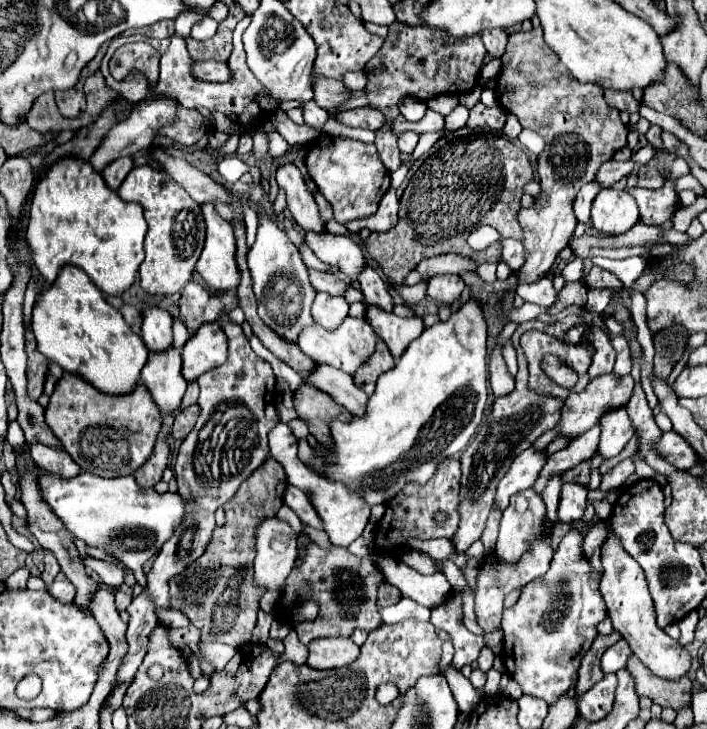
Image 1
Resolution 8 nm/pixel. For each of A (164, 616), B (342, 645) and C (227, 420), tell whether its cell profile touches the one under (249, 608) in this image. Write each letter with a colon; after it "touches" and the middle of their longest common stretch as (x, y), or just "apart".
A: touches (180, 612)
B: apart
C: touches (187, 566)

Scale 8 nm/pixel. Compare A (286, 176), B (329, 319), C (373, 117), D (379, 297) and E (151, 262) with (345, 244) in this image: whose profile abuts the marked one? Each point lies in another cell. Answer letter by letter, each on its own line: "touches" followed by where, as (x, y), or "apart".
A: touches (315, 232)
B: apart
C: apart
D: touches (360, 274)
E: apart

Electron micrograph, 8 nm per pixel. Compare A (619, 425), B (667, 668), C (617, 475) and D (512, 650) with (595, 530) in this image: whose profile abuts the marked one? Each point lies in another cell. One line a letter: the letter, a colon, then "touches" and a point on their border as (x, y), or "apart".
A: apart
B: touches (601, 551)
C: apart
D: touches (585, 554)

